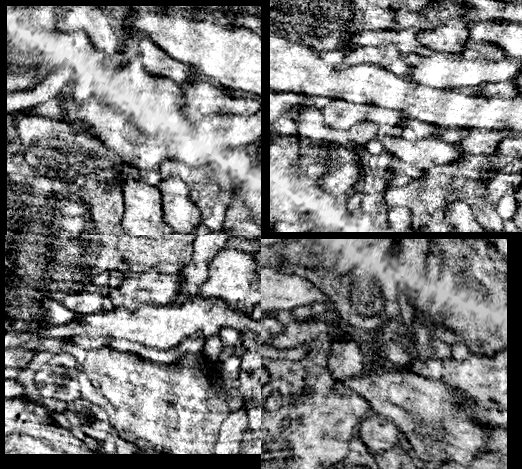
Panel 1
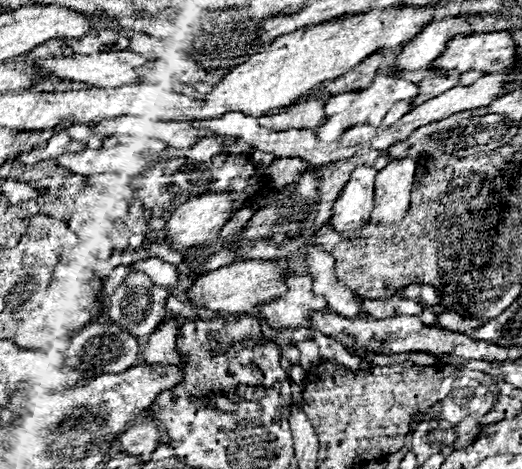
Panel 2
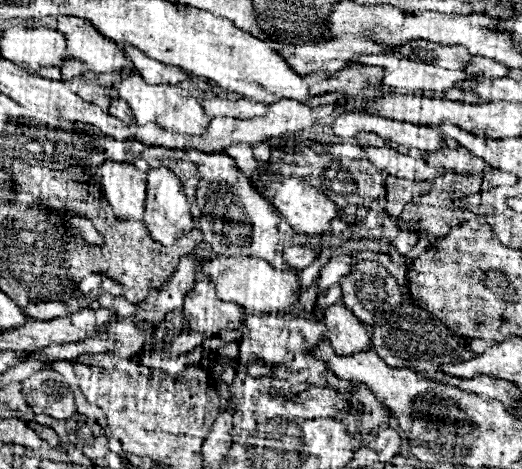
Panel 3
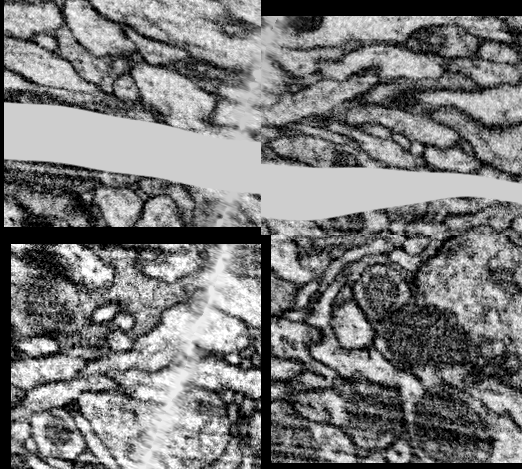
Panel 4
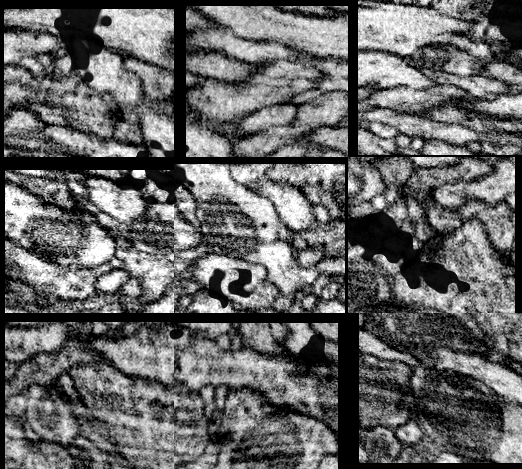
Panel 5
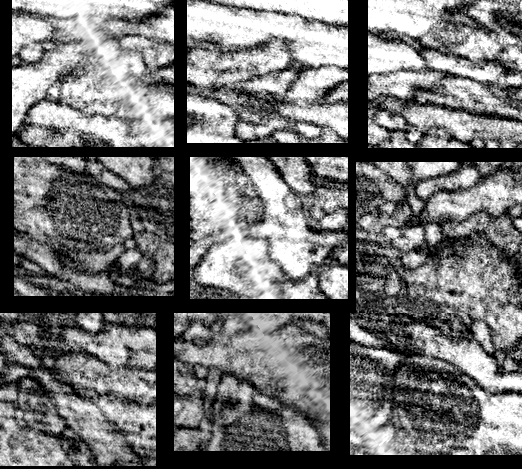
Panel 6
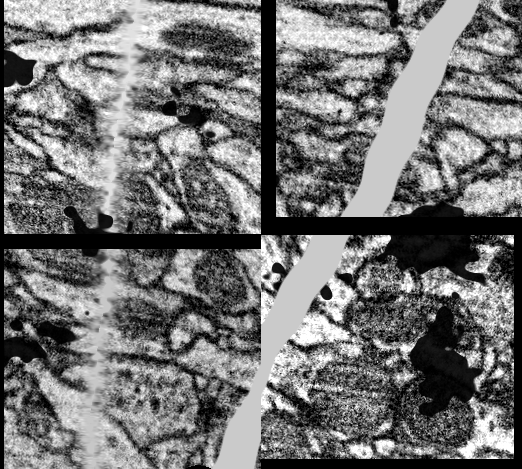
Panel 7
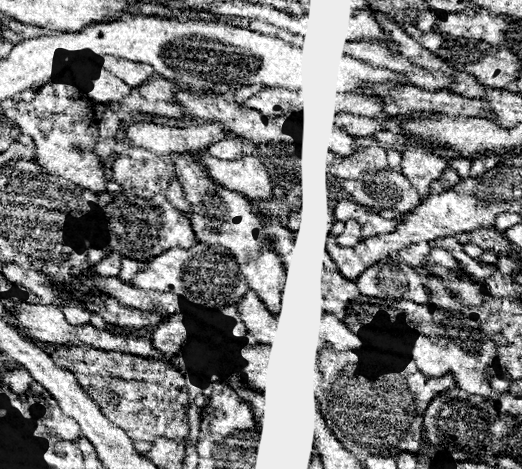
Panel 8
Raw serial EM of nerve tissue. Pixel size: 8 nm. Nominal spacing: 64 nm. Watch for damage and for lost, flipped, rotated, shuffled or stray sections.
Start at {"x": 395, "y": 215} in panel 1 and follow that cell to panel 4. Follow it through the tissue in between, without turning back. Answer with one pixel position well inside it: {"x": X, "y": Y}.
{"x": 415, "y": 246}

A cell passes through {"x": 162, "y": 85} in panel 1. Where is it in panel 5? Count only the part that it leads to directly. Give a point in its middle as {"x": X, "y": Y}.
{"x": 239, "y": 226}

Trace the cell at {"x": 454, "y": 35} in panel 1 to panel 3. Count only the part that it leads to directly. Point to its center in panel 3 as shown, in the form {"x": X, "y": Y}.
{"x": 451, "y": 58}

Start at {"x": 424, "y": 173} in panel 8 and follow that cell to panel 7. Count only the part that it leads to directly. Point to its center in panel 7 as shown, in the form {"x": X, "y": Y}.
{"x": 455, "y": 148}

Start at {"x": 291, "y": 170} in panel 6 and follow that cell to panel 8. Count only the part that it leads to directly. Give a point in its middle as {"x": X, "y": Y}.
{"x": 251, "y": 176}

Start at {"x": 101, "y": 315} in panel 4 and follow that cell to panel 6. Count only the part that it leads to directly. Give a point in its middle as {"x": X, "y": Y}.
{"x": 131, "y": 258}

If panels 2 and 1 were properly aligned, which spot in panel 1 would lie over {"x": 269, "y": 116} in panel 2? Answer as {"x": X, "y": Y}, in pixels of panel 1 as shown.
{"x": 251, "y": 103}

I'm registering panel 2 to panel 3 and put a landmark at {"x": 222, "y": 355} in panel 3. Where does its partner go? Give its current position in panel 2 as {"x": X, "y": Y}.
{"x": 292, "y": 354}

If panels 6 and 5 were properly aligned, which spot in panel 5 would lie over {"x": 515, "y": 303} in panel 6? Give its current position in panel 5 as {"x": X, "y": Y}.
{"x": 507, "y": 309}

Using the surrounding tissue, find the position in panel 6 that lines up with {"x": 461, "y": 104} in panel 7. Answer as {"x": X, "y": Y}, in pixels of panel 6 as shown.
{"x": 441, "y": 108}

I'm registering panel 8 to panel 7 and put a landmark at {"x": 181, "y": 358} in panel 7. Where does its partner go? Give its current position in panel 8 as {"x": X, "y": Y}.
{"x": 172, "y": 357}

